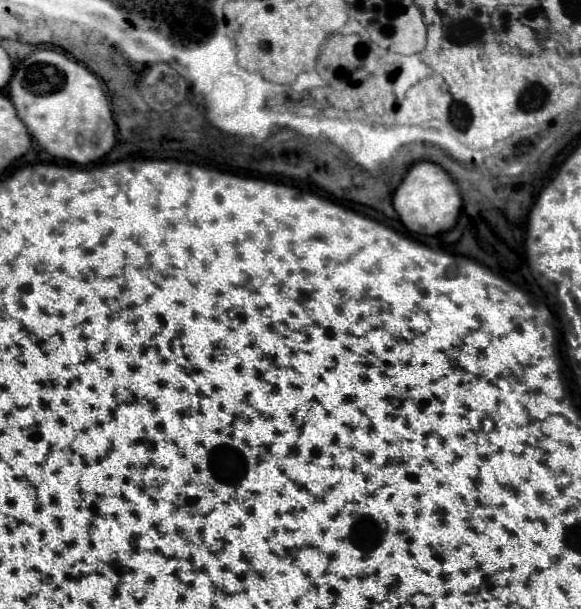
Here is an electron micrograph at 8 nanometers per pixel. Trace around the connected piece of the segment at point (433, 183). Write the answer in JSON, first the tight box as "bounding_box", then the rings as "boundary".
{"bounding_box":[393,161,461,235],"boundary":[[[419,161],[409,169],[405,179],[397,187],[393,195],[393,207],[399,213],[401,223],[411,233],[437,235],[449,231],[457,223],[461,211],[461,193],[457,183],[449,177],[447,171],[443,171],[439,165],[431,161]]]}

